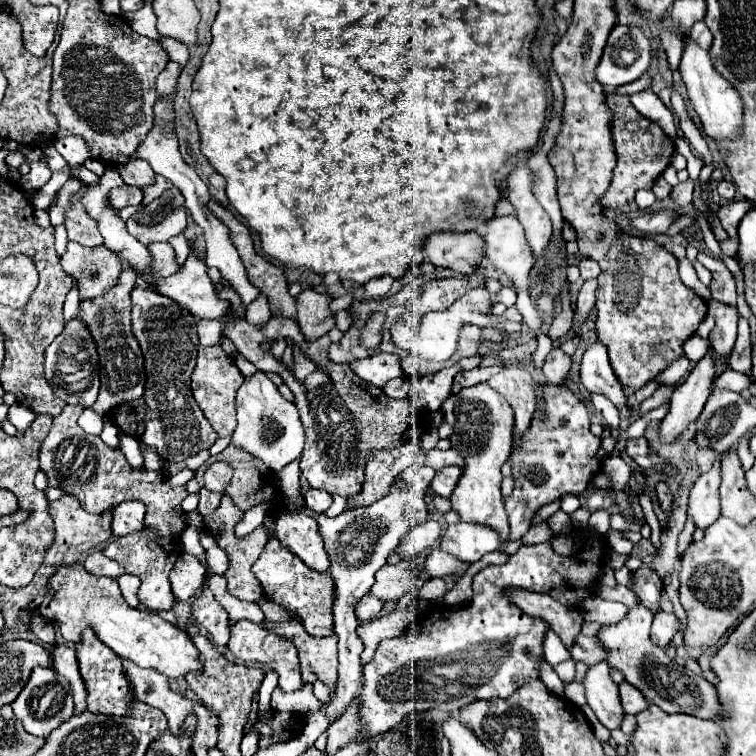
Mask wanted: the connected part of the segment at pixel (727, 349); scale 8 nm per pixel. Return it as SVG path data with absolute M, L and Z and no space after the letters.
M709 301L709 315L715 317L715 327L709 335L709 343L717 355L717 367L723 365L725 359L729 359L735 339L737 339L737 307L729 307L719 301Z

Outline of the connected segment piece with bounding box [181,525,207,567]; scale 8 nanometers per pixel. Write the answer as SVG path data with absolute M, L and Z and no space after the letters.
M187 527L181 535L181 545L183 545L183 551L197 557L205 567L207 567L207 559L205 559L205 549L201 547L199 543L199 529L197 527Z

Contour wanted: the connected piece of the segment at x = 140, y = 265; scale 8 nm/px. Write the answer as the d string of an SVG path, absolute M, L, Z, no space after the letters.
M107 167L105 175L101 177L99 183L93 183L93 185L87 185L81 181L81 187L85 189L85 193L81 193L81 201L83 201L83 207L87 209L89 217L97 221L99 225L99 231L103 235L103 245L113 251L115 255L119 255L121 259L121 265L131 265L131 269L135 269L139 273L139 277L145 281L147 279L147 269L151 269L151 253L147 253L147 247L143 247L135 237L131 237L127 233L127 225L125 221L119 217L119 211L111 205L111 199L109 199L109 193L111 189L123 185L123 179L119 175L119 171L115 167Z

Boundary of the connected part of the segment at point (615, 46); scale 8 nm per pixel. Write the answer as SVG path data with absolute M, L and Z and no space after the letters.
M615 25L603 57L595 69L595 79L605 89L615 89L639 79L651 61L651 45L637 25Z

